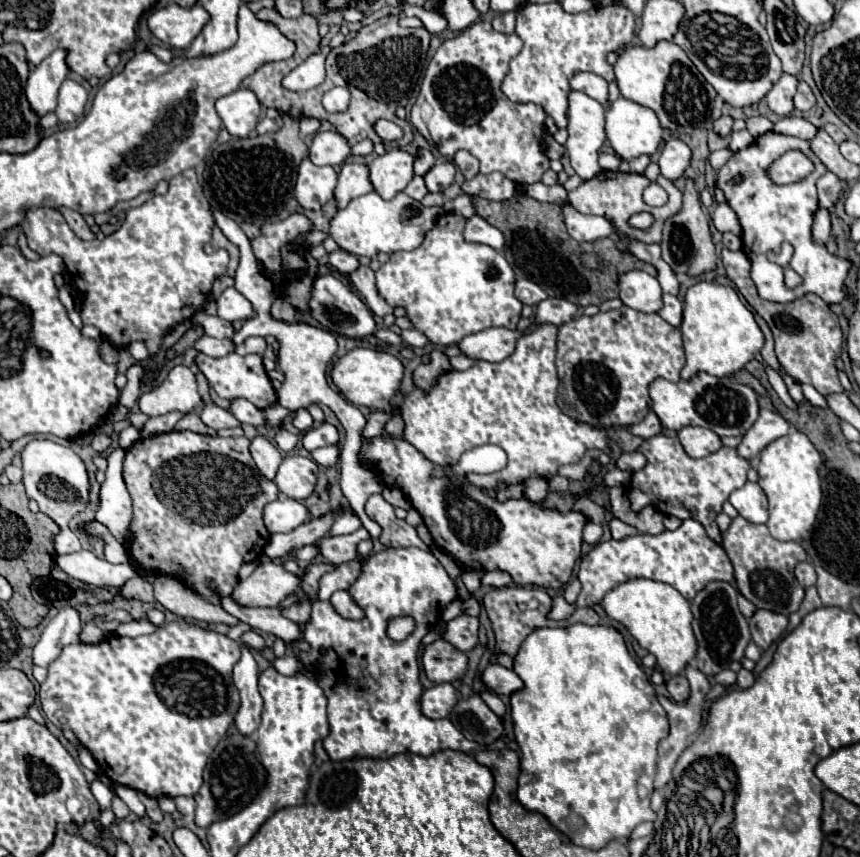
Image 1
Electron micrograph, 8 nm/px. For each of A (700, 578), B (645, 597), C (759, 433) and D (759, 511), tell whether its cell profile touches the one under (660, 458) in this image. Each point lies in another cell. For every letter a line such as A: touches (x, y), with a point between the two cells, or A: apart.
A: touches (704, 528)
B: apart
C: touches (741, 455)
D: touches (736, 489)

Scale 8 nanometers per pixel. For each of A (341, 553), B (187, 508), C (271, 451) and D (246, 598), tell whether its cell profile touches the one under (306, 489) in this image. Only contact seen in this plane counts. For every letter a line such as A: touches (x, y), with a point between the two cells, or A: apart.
A: apart
B: touches (277, 486)
C: touches (278, 467)
D: apart

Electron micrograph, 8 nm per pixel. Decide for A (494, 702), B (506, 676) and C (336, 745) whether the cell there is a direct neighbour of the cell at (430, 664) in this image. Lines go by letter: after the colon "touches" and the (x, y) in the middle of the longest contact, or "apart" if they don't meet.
A: apart
B: apart
C: touches (420, 663)

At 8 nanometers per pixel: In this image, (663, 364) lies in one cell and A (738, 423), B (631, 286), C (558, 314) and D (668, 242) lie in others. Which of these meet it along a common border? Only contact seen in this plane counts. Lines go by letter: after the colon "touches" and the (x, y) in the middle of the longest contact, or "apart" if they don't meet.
A: touches (652, 381)
B: touches (638, 309)
C: touches (569, 320)
D: apart

